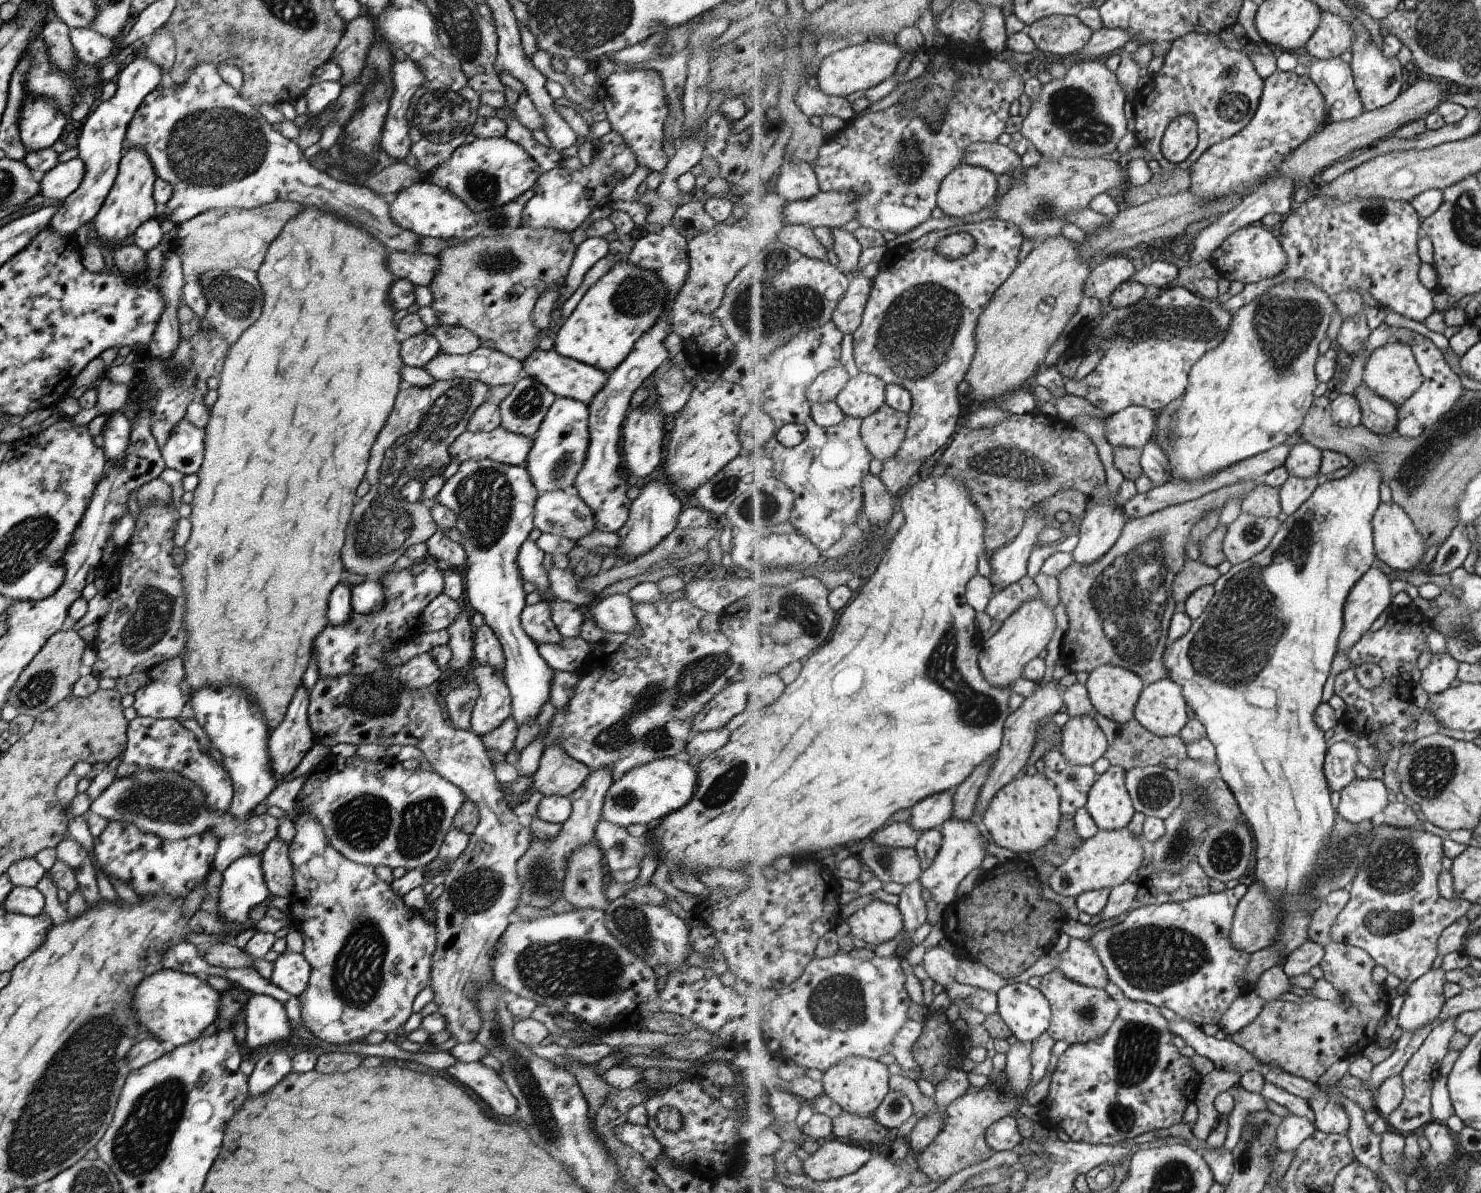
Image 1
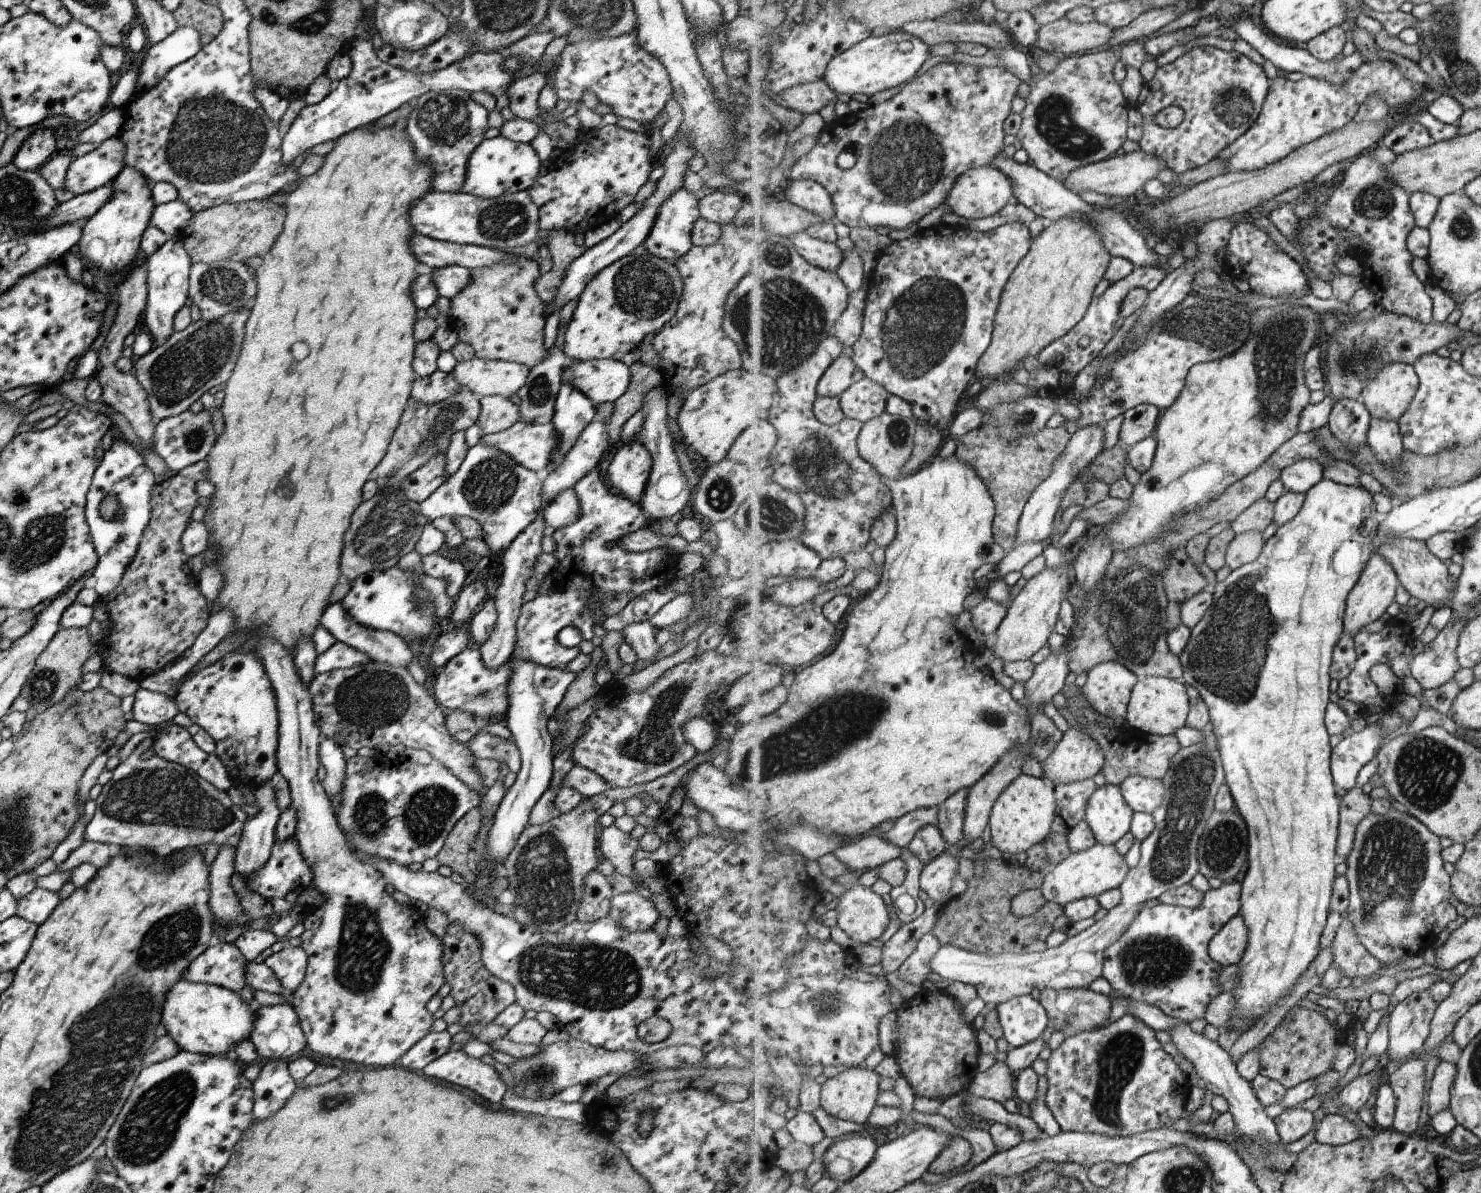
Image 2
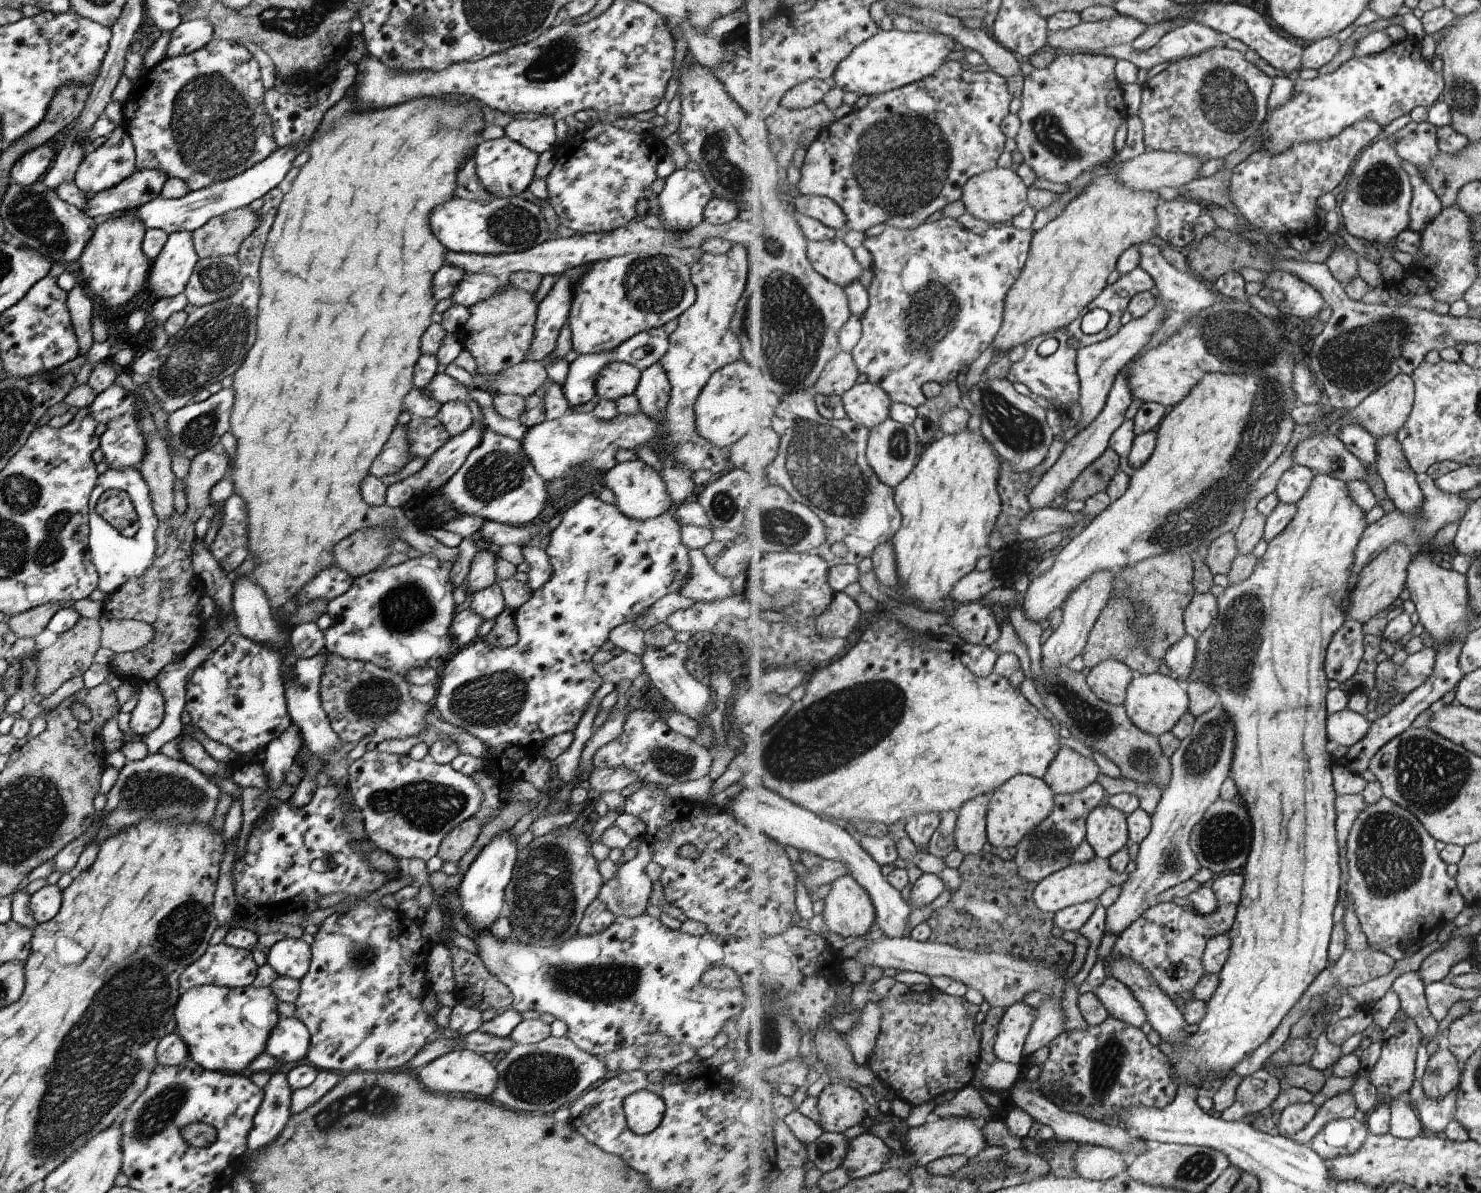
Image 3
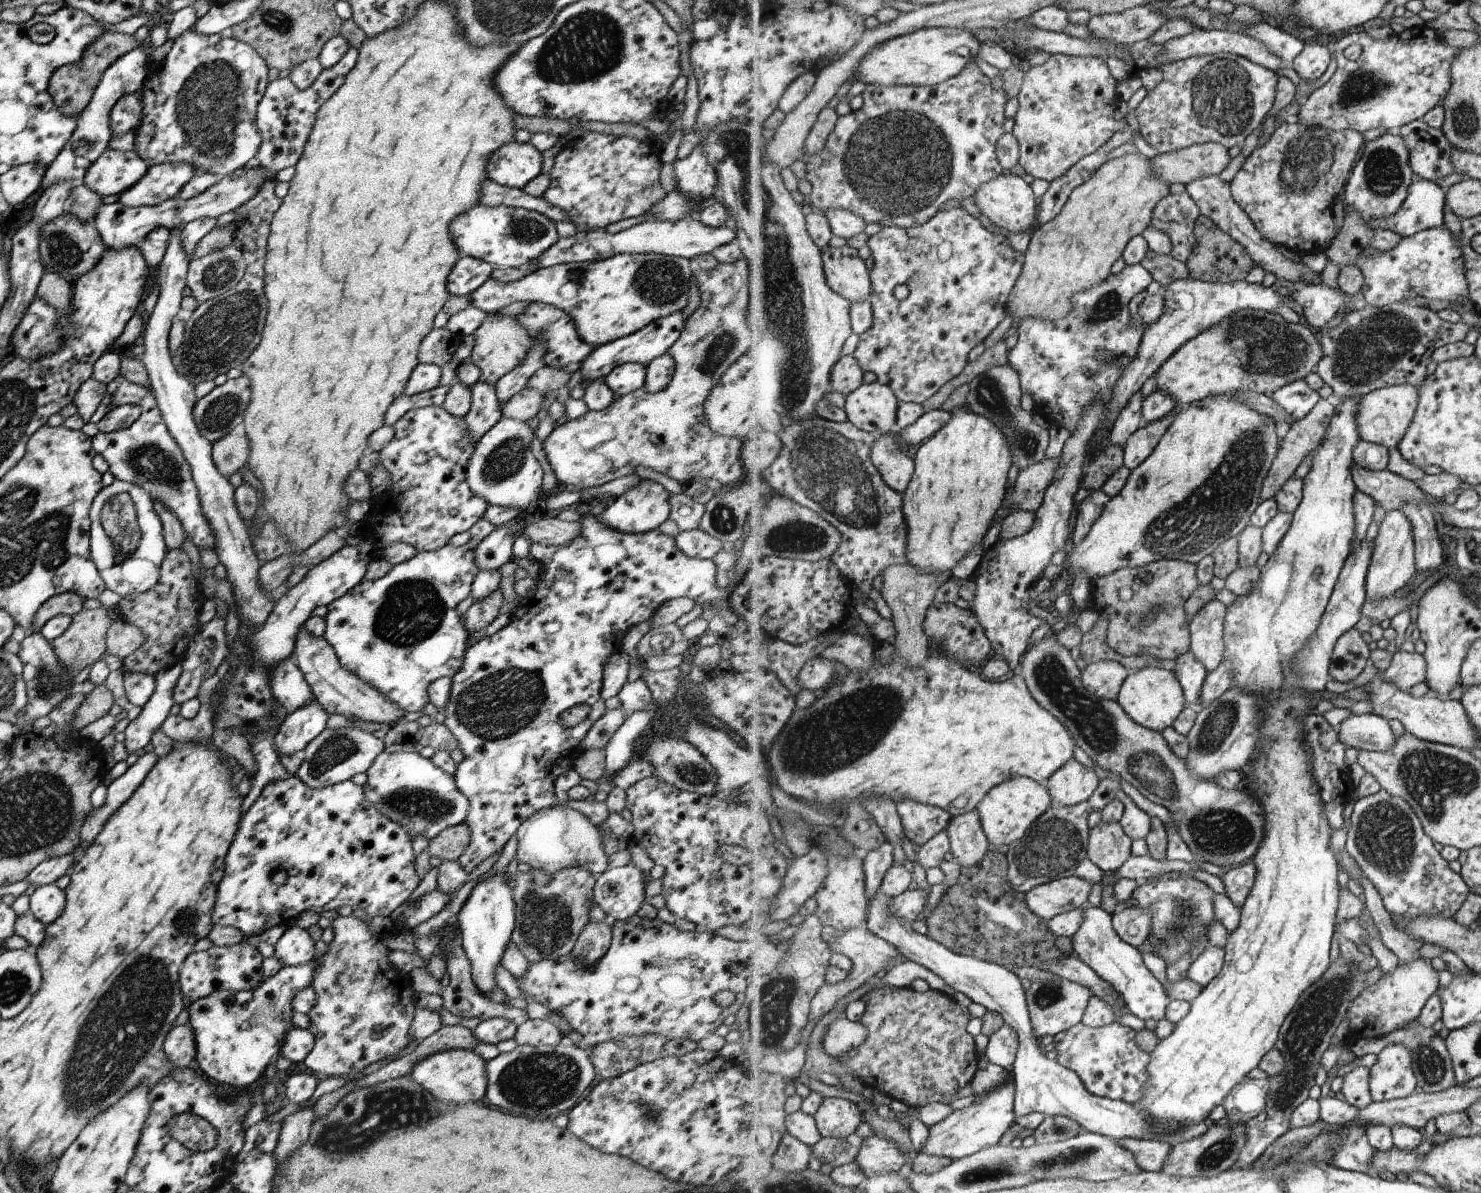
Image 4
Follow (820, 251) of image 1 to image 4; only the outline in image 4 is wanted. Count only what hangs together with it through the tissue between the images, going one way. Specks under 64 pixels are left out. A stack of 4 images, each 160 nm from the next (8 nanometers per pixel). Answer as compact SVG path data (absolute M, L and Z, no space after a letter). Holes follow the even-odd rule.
M831 244L822 250L824 269L832 289L854 302L869 299L872 278L859 250L851 245L835 248Z

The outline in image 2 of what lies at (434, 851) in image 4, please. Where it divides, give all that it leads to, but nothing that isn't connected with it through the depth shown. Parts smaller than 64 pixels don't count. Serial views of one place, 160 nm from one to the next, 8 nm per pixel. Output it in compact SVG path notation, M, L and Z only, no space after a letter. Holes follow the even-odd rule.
M478 807L468 810L449 831L441 850L434 856L441 866L455 872L463 872L469 866L468 851L471 841L479 830L481 816Z

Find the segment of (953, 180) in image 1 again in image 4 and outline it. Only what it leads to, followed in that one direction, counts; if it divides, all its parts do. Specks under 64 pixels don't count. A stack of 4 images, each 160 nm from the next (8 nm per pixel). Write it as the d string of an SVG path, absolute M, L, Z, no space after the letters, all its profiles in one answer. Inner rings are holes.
M1000 174L997 178L982 184L976 193L976 203L984 216L992 223L1010 232L1032 231L1036 225L1036 214L1040 199L1035 196L1031 184L1017 174Z

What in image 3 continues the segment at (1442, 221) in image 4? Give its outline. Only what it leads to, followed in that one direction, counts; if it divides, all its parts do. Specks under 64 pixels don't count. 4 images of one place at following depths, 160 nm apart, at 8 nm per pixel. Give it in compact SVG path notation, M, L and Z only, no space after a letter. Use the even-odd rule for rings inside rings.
M1417 181L1410 210L1410 229L1423 232L1442 213L1442 199L1425 181Z

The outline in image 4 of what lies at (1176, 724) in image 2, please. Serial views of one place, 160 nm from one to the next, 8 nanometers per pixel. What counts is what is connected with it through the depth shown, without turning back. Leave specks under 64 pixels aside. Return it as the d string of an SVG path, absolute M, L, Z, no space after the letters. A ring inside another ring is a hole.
M1152 664L1131 672L1123 683L1117 701L1135 722L1159 732L1167 726L1173 727L1187 706L1186 691L1175 673Z

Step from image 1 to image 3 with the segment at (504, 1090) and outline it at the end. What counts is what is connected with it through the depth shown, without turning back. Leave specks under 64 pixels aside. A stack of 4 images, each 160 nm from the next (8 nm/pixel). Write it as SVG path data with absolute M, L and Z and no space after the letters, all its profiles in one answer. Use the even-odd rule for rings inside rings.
M467 1049L447 1051L424 1064L414 1074L429 1092L471 1092L473 1096L491 1095L498 1081L496 1068L482 1055Z

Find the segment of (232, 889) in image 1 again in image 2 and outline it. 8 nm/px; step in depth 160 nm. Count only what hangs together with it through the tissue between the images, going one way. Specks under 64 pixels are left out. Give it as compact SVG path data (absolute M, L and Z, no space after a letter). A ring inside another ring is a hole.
M274 780L264 783L253 790L259 812L246 818L235 847L233 868L243 882L266 863L274 843L274 826L281 811L277 809L273 800L273 782Z

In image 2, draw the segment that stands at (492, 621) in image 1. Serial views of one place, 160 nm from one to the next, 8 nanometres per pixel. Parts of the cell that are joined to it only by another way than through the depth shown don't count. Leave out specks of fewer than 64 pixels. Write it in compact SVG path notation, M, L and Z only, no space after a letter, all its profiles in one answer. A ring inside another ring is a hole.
M477 443L466 450L457 470L445 479L424 501L419 503L419 512L431 522L435 517L472 518L480 526L482 540L488 546L490 555L483 563L489 565L489 574L495 574L497 580L489 577L484 582L487 596L493 598L498 585L501 566L500 554L509 543L538 515L542 504L542 474L526 469L512 461L495 447ZM520 660L512 666L506 686L508 707L503 719L517 747L520 767L513 784L504 790L503 797L493 814L492 825L486 836L486 852L483 856L486 860L486 873L493 871L494 875L497 874L499 866L511 852L524 826L528 824L531 807L547 790L551 774L553 774L551 771L553 756L550 753L553 736L546 725L551 721L553 711L565 694L565 688L574 677L573 672L551 669L531 661Z

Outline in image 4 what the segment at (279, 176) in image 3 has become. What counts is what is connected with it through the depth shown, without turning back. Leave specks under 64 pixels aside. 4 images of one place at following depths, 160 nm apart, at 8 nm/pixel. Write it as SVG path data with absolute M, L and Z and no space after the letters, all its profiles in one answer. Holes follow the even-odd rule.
M256 163L256 167L249 167L240 173L227 175L213 183L208 189L200 192L189 200L178 196L168 198L156 205L138 207L124 207L119 203L97 205L91 222L96 226L102 243L107 249L120 249L121 247L136 246L136 244L150 231L159 226L164 226L169 232L177 229L195 219L216 219L219 214L236 211L246 203L256 191L269 178L274 180L275 174L270 174L267 167Z

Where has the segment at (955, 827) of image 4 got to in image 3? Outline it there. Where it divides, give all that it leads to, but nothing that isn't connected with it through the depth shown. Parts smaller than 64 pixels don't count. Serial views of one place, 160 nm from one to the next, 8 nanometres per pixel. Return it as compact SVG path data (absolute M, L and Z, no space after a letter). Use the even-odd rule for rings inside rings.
M983 793L963 803L956 822L956 845L963 855L976 855L988 844L987 814L993 793Z

